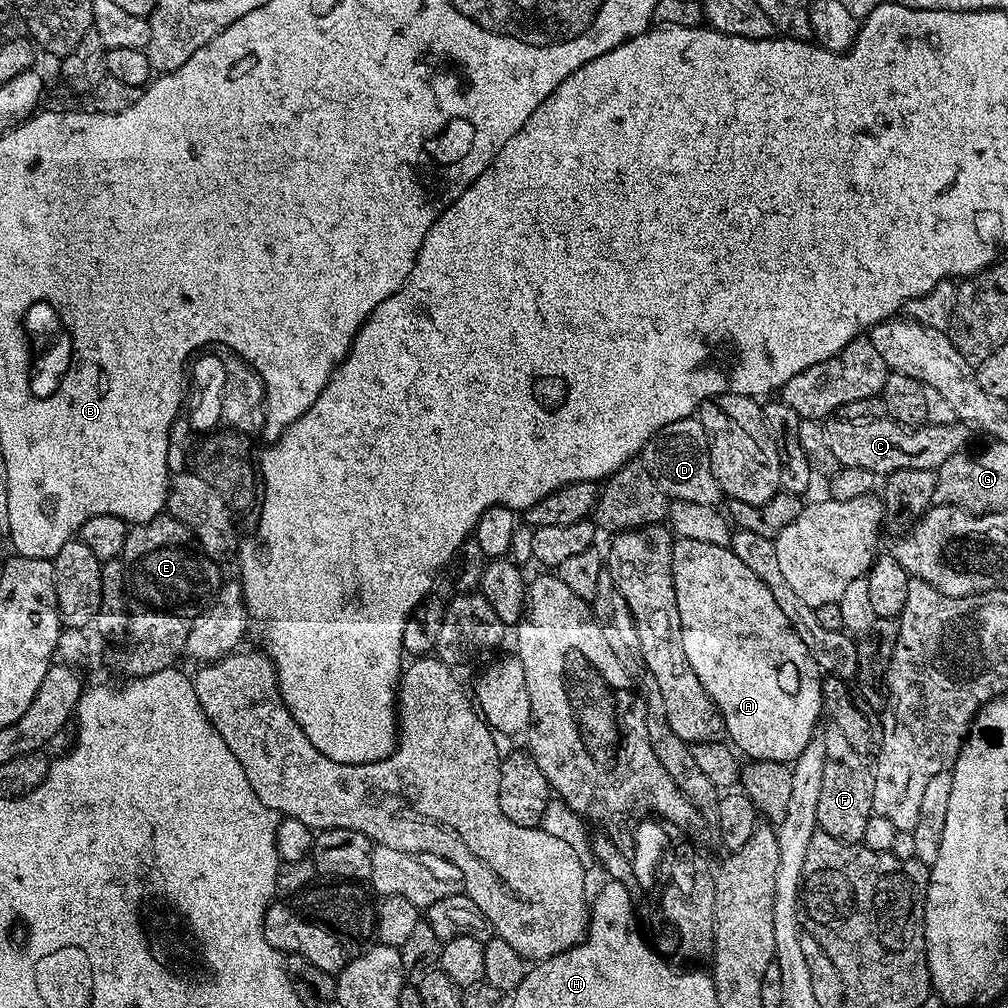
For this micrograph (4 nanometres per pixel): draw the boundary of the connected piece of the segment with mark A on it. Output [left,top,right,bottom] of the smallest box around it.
[672,539,824,762]

